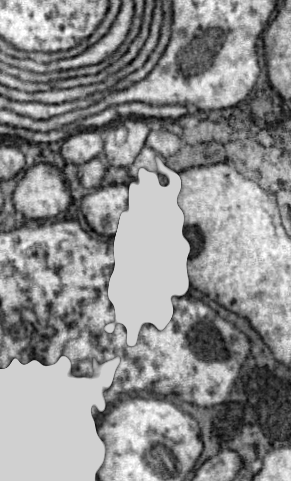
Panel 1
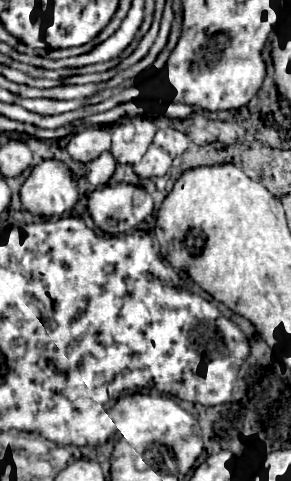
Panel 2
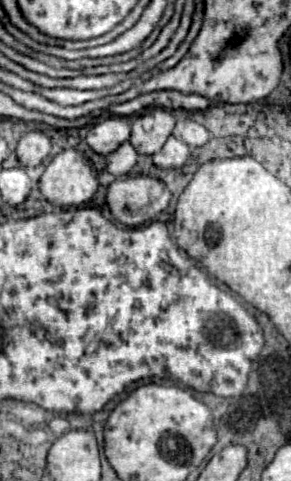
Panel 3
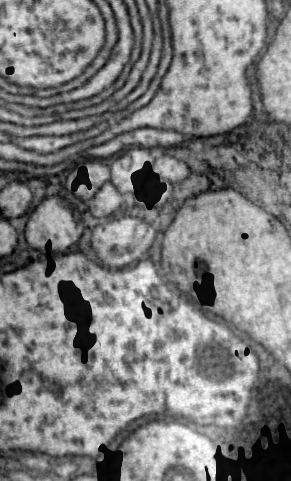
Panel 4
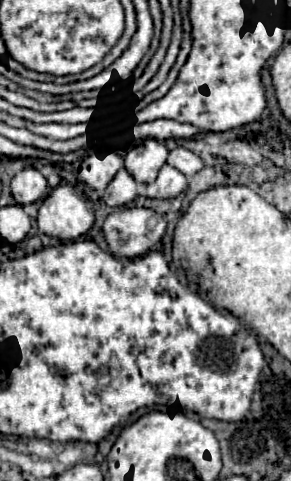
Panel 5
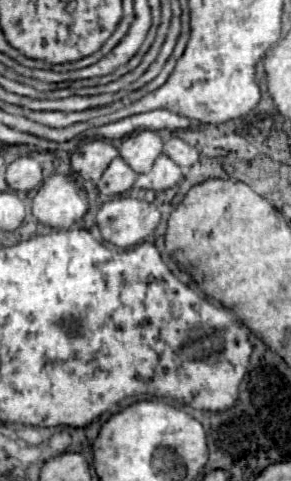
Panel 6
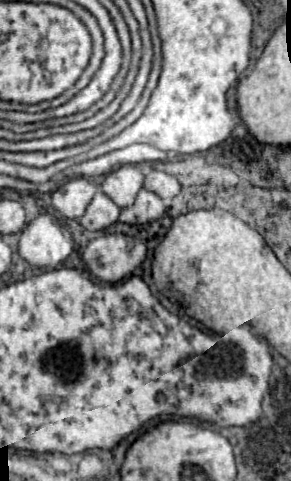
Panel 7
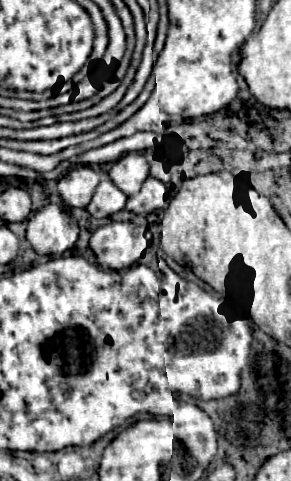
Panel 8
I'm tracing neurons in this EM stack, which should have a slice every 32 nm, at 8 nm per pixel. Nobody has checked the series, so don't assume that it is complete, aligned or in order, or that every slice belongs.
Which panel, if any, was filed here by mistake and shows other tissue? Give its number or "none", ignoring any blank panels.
none

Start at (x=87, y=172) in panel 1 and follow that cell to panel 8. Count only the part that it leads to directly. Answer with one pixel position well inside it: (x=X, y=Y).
(x=108, y=200)

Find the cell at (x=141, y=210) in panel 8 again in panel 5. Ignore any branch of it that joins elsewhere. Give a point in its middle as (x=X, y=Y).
(x=170, y=184)

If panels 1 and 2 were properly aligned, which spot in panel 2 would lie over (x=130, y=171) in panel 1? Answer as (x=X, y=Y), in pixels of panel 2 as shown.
(x=137, y=168)

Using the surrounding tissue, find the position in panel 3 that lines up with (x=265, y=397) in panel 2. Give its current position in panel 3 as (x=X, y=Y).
(x=281, y=390)

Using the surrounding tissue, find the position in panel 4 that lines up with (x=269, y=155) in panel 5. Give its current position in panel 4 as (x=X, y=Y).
(x=254, y=159)

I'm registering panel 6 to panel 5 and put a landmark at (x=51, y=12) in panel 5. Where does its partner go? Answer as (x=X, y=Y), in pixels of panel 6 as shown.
(x=51, y=0)

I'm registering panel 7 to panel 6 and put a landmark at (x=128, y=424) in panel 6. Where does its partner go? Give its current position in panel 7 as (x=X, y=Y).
(x=155, y=446)

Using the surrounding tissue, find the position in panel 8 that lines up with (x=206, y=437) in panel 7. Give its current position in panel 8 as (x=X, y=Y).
(x=187, y=412)

